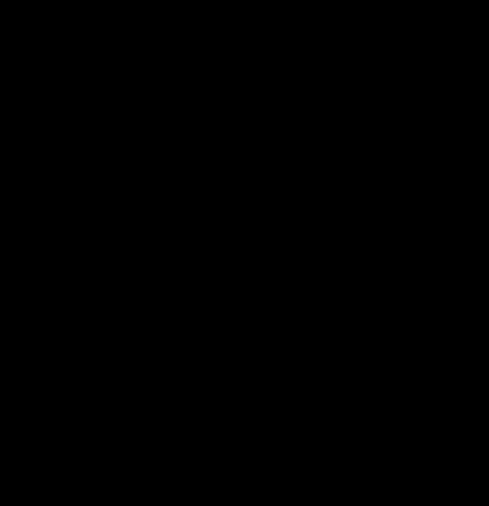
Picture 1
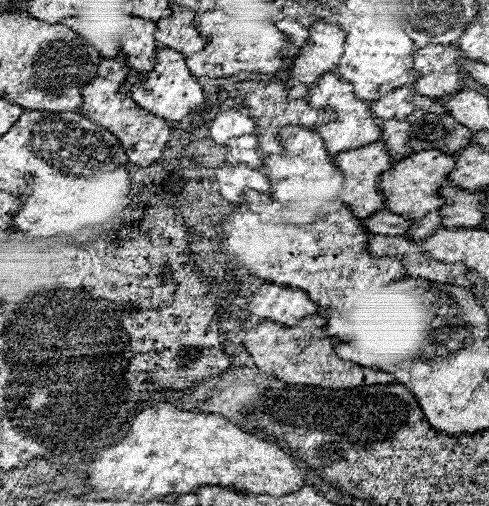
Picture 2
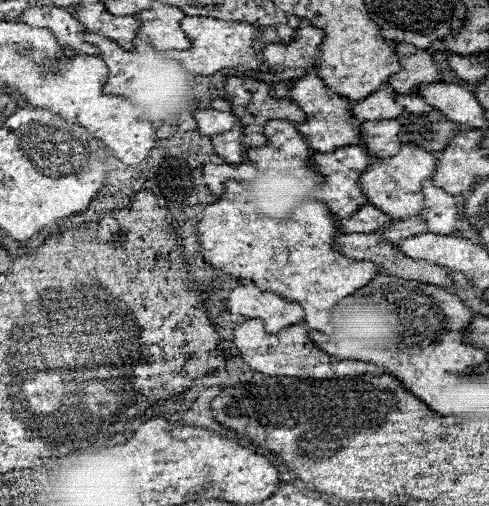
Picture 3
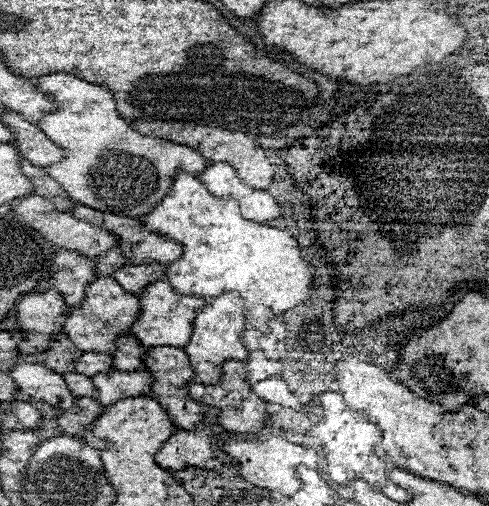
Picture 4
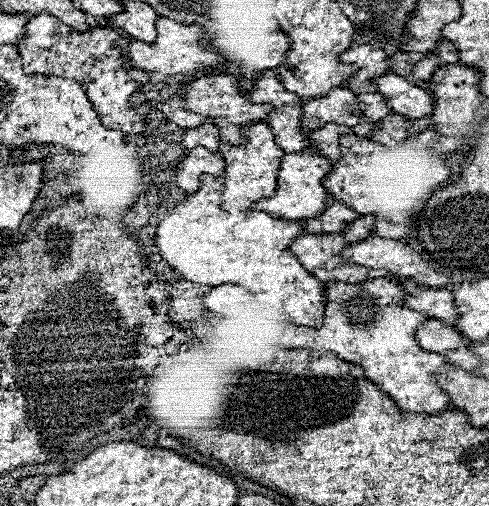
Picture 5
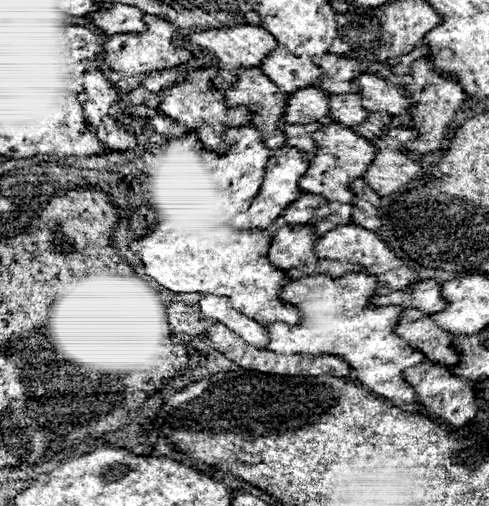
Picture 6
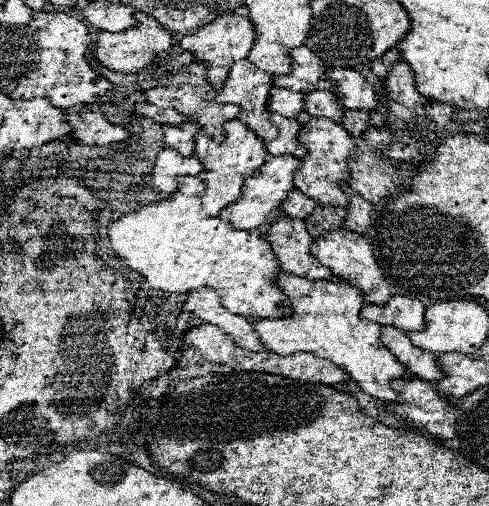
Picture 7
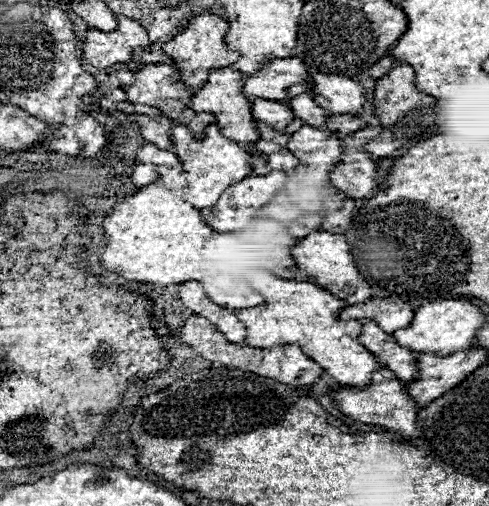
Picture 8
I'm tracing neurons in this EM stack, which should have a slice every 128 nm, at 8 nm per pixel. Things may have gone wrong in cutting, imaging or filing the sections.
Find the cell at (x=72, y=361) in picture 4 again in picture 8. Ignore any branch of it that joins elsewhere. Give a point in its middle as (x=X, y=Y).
(x=340, y=124)

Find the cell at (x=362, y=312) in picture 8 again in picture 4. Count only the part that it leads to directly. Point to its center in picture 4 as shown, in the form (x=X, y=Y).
(x=44, y=185)

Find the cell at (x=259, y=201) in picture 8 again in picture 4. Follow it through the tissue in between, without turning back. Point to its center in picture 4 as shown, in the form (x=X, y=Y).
(x=167, y=318)

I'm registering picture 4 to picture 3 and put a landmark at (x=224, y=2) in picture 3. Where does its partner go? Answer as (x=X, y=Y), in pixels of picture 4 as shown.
(x=238, y=505)

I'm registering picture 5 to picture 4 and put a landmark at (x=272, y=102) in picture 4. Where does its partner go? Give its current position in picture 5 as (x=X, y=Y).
(x=233, y=406)

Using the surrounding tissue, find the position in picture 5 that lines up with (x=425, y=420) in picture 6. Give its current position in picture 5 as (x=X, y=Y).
(x=429, y=422)

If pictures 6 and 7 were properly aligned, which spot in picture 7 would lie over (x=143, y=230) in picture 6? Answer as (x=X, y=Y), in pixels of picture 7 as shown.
(x=143, y=219)

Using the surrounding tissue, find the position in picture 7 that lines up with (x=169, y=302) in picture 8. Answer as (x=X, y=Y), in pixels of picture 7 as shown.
(x=165, y=309)

